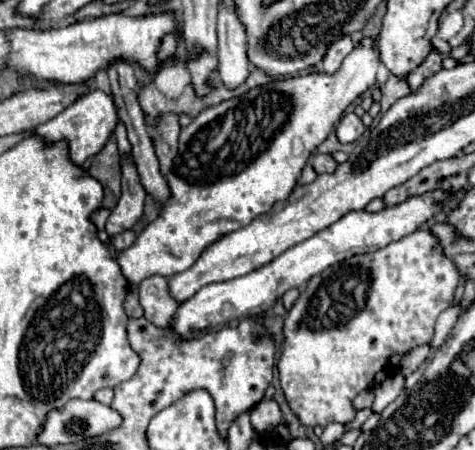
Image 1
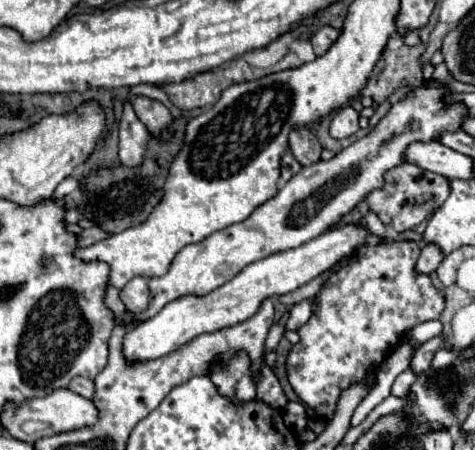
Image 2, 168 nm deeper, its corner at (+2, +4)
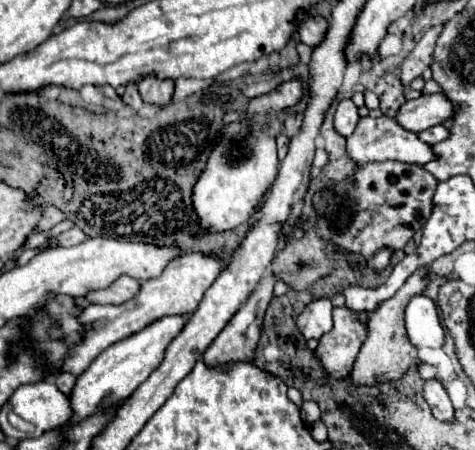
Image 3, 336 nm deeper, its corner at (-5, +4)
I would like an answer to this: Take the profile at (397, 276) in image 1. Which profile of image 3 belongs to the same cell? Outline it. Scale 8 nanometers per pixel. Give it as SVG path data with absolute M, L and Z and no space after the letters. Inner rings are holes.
M334 308L334 328L320 338L316 356L324 364L328 376L344 376L354 366L354 360L364 342L364 324L356 320L348 308Z

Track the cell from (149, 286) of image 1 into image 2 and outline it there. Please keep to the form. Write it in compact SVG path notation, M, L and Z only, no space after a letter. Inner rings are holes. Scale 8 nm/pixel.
M133 278L129 280L129 284L121 290L121 300L127 306L129 312L139 314L143 310L149 308L149 284L147 278Z

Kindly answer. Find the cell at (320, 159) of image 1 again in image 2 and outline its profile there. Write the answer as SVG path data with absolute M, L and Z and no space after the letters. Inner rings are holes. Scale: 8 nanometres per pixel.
M301 128L291 132L289 136L291 154L301 162L301 166L311 166L321 158L321 144L309 128Z

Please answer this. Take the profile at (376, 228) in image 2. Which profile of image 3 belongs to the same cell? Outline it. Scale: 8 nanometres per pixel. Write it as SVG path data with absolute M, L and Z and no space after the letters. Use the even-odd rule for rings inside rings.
M388 248L386 250L382 250L382 252L378 252L376 256L374 256L374 260L372 260L372 268L374 268L374 272L376 274L382 274L386 268L388 268L388 264L390 264L390 252L388 252Z

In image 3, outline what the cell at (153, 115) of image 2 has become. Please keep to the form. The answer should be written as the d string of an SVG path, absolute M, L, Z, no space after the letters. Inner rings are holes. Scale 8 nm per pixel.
M150 74L138 82L138 90L140 90L140 96L144 102L164 106L172 100L174 82L170 78L162 80L162 78L156 78L156 74Z

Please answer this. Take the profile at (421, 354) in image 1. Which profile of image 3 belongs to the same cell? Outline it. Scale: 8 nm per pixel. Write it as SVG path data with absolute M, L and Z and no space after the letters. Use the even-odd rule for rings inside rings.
M416 270L404 286L386 302L378 306L378 310L368 320L368 336L360 348L360 354L354 362L352 376L364 384L364 380L376 380L376 376L388 376L388 380L399 380L411 366L417 366L420 362L415 347L409 342L406 328L404 328L404 308L408 300L424 290L424 270Z

